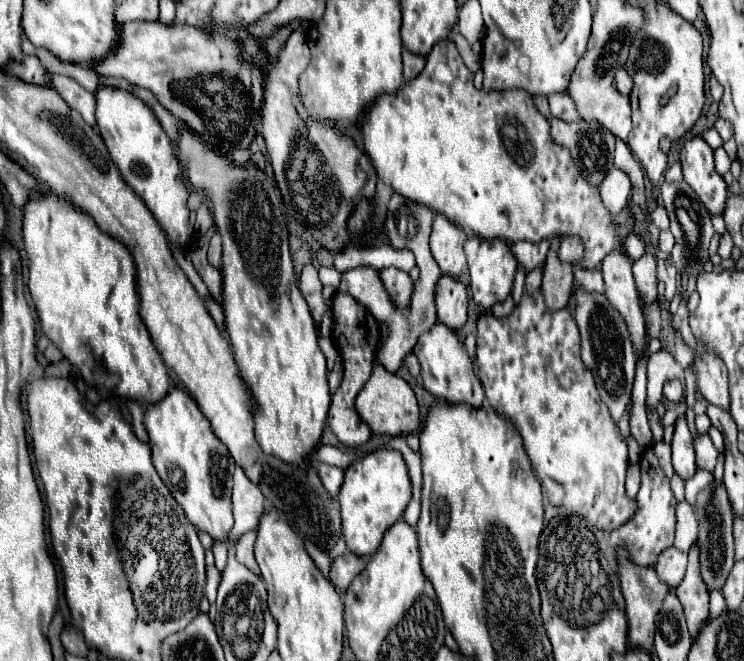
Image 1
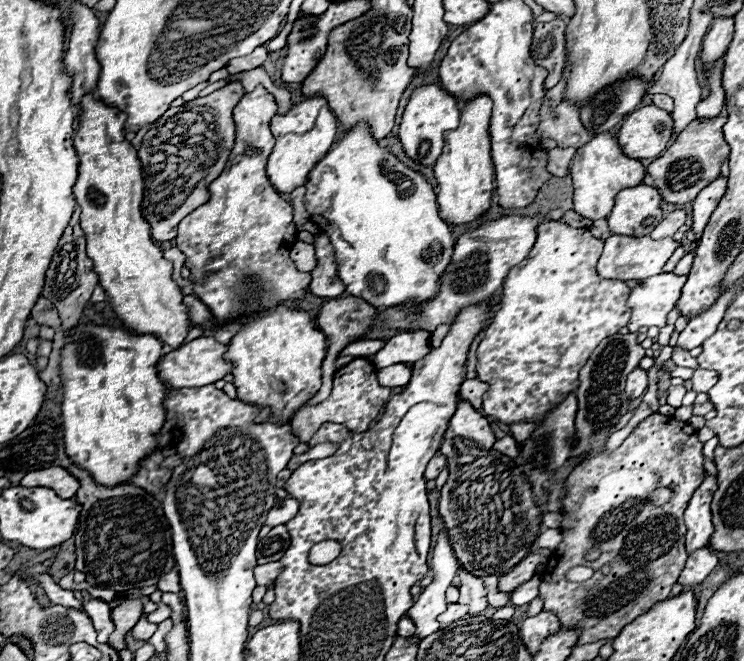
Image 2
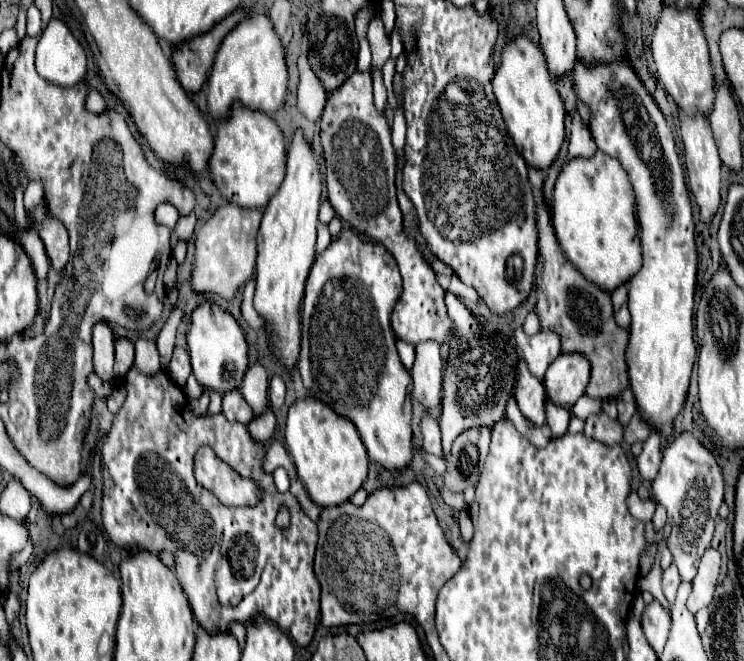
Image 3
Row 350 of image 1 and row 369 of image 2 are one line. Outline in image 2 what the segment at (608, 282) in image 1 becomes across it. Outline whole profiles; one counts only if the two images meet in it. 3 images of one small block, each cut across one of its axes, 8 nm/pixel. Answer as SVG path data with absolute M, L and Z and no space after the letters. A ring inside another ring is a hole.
M642 368L632 370L632 374L628 374L628 382L626 382L626 394L630 400L640 398L648 388L648 374Z

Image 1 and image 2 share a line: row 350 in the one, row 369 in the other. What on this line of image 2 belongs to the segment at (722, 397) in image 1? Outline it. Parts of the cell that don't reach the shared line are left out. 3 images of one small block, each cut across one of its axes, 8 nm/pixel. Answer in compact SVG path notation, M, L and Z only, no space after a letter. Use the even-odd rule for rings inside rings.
M694 370L694 376L692 376L692 390L696 392L708 392L714 384L718 382L718 374L714 370Z

